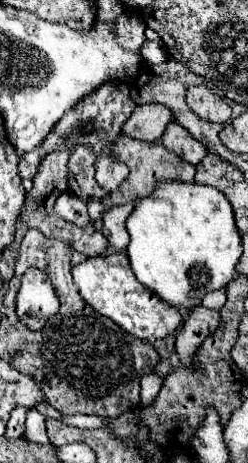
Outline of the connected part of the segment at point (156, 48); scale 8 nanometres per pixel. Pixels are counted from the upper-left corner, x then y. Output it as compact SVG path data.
M154 42L154 44L144 44L142 48L142 56L148 64L160 64L166 60L166 52L162 48L160 42Z

